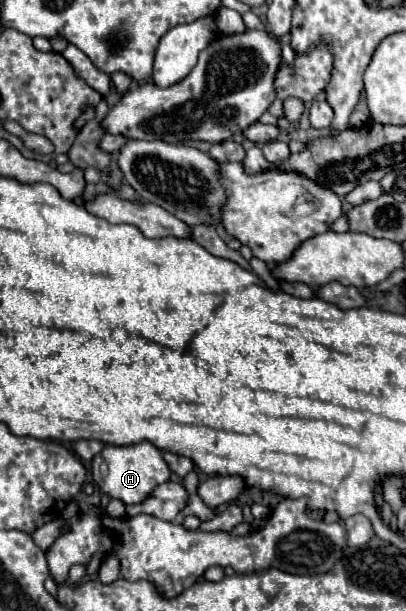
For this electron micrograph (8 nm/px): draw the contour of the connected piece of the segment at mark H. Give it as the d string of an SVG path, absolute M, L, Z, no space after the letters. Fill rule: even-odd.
M142 441L138 445L130 445L130 447L116 447L116 445L104 445L104 449L98 453L98 457L92 463L92 475L94 481L100 485L100 489L110 495L116 497L120 501L128 503L140 503L156 485L166 483L170 479L170 469L162 459L162 453L150 443L150 441ZM98 463L106 463L108 473L102 477Z

